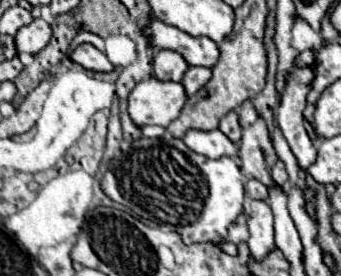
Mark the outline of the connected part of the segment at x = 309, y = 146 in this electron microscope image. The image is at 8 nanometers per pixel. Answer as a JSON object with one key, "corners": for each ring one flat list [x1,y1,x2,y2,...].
{"corners":[[303,51,299,55,299,65,295,73,287,81,287,89,281,97,281,103,277,107,277,123,283,131,283,137,287,139,297,163,301,169,307,169,313,165,317,151,303,127,303,109,305,109,305,97,309,93,309,83,313,79,313,63,315,53]]}

